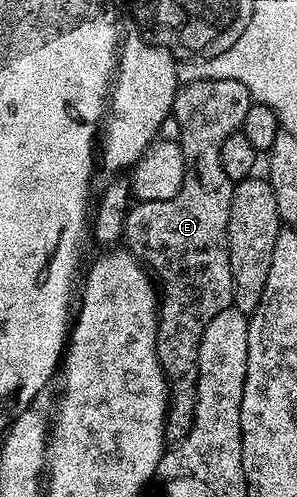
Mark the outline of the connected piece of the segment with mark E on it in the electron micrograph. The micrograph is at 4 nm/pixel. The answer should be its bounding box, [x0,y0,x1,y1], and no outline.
[123,80,251,443]

